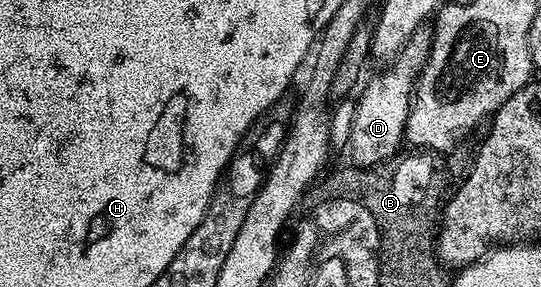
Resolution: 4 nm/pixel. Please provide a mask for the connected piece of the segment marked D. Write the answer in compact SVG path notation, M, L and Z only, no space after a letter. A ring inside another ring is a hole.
M421 27L402 47L402 51L368 86L359 90L356 114L352 120L352 130L347 148L352 149L351 164L356 167L371 167L391 161L401 152L400 144L405 144L404 128L412 110L412 94L416 88L416 78L426 63L432 46L432 29Z

